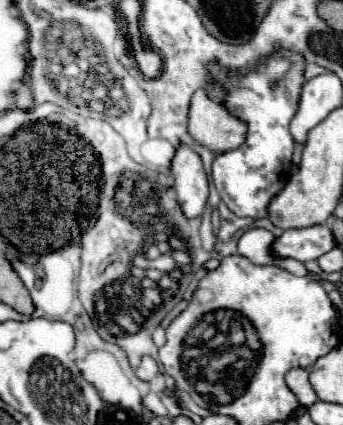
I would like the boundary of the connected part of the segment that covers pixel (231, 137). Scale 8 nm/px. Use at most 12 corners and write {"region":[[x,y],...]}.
{"region":[[196,90],[188,134],[222,154],[242,144],[246,128]]}

